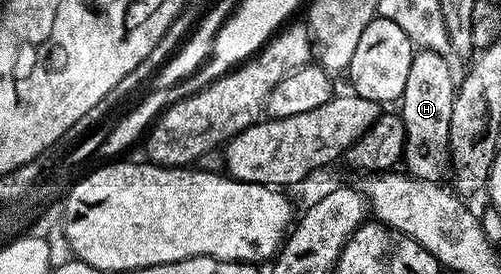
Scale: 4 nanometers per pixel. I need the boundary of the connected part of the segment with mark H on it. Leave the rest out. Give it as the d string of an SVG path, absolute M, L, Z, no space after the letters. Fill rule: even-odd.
M415 50L412 69L408 69L408 82L404 84L400 100L406 134L402 163L415 179L441 184L445 175L447 178L451 174L448 129L452 129L455 90L456 77L450 68L450 59L435 51Z

